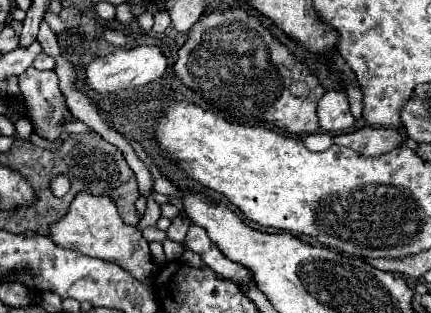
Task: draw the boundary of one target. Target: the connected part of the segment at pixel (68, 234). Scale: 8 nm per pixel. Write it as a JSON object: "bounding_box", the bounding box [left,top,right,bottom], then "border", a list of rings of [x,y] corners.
{"bounding_box":[49,192,153,282],"border":[[[81,192],[75,196],[75,200],[69,206],[69,212],[49,226],[51,240],[61,248],[71,248],[75,252],[81,252],[91,258],[117,262],[127,272],[131,272],[139,282],[149,282],[153,274],[149,244],[143,238],[139,228],[123,224],[115,212],[115,202],[107,200],[103,196],[91,196],[87,192]]]}

